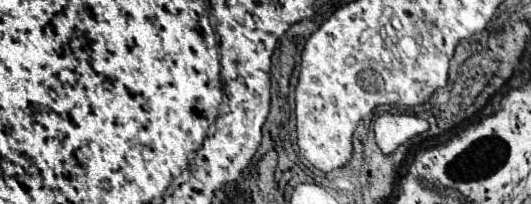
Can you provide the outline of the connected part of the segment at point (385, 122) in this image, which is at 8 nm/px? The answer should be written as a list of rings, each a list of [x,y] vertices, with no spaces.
[[[384,114],[374,124],[376,142],[384,154],[392,154],[400,144],[428,130],[428,122],[408,114]]]

